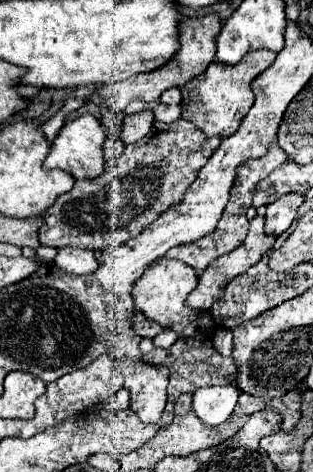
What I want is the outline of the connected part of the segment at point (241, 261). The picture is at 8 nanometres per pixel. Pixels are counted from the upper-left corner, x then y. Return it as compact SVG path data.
M256 215L252 221L250 221L250 233L246 235L244 243L238 245L234 251L218 257L214 263L210 263L210 267L206 267L206 271L200 275L200 281L198 281L198 287L188 295L186 299L186 305L192 307L192 309L210 309L212 303L222 295L222 291L226 289L226 285L240 273L248 271L254 263L258 263L258 259L274 247L274 241L276 241L276 235L266 235L264 233L264 223L266 219L262 215Z

